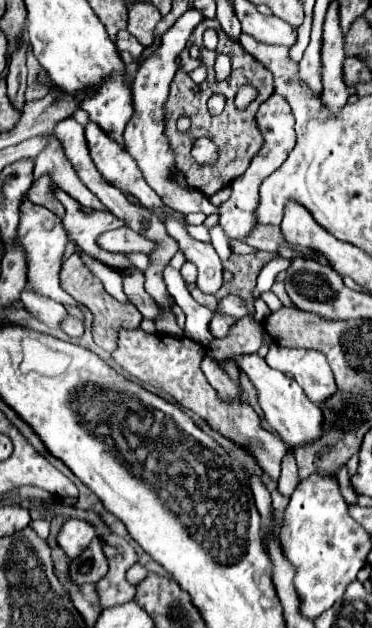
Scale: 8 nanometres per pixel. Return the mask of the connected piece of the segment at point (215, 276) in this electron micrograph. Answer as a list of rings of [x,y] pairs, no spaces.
[[[166,220],[166,230],[180,244],[180,250],[186,256],[186,260],[198,266],[198,282],[196,282],[198,288],[204,294],[216,294],[224,286],[224,280],[222,280],[222,262],[212,244],[204,244],[190,238],[184,226],[176,220]]]

